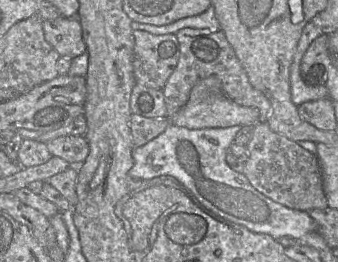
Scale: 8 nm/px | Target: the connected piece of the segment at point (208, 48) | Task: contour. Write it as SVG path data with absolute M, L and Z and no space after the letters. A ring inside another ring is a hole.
M187 27L179 30L176 35L180 45L180 58L175 70L162 89L167 108L167 118L171 118L187 103L192 88L200 80L215 76L220 80L222 90L229 99L245 107L257 108L260 113L259 121L267 121L271 111L270 101L261 91L251 85L246 71L221 29L212 32L210 29Z

